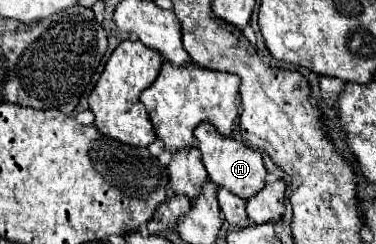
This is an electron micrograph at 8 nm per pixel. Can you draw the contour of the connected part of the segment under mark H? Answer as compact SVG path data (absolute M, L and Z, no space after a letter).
M208 121L200 123L194 129L194 137L198 139L196 145L202 151L202 161L204 161L204 167L208 171L208 177L218 187L224 187L224 189L232 191L234 195L238 195L242 199L248 199L248 197L256 195L266 185L266 169L262 165L262 153L260 151L254 151L252 147L248 147L244 143L238 143L234 137L220 135L216 131L216 127Z

